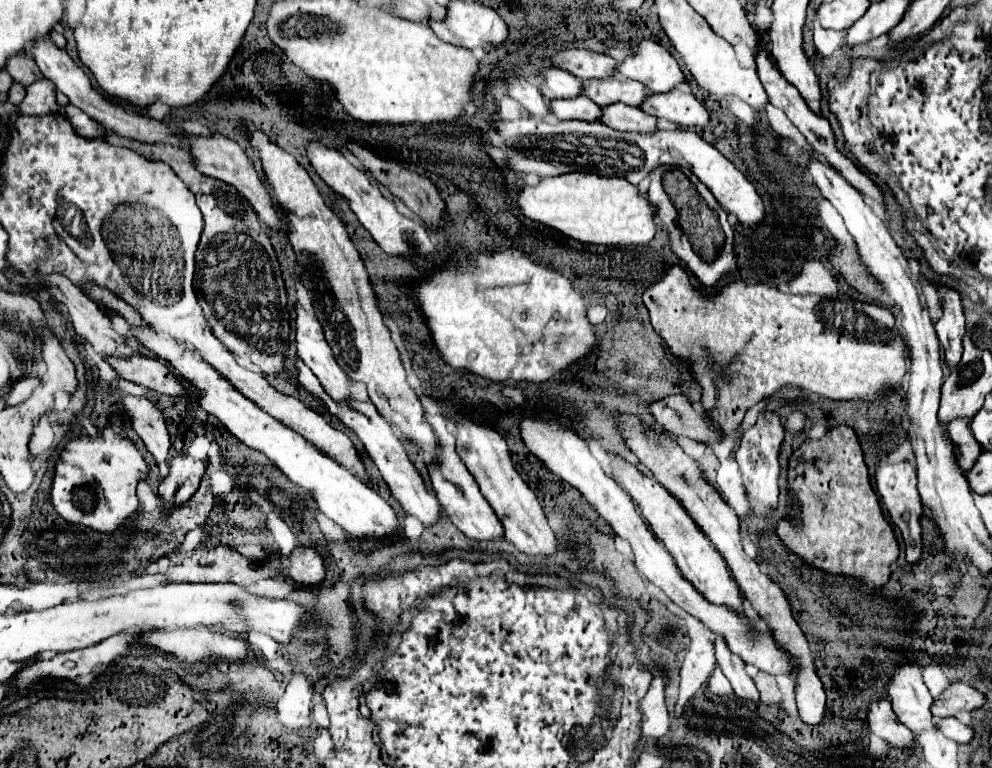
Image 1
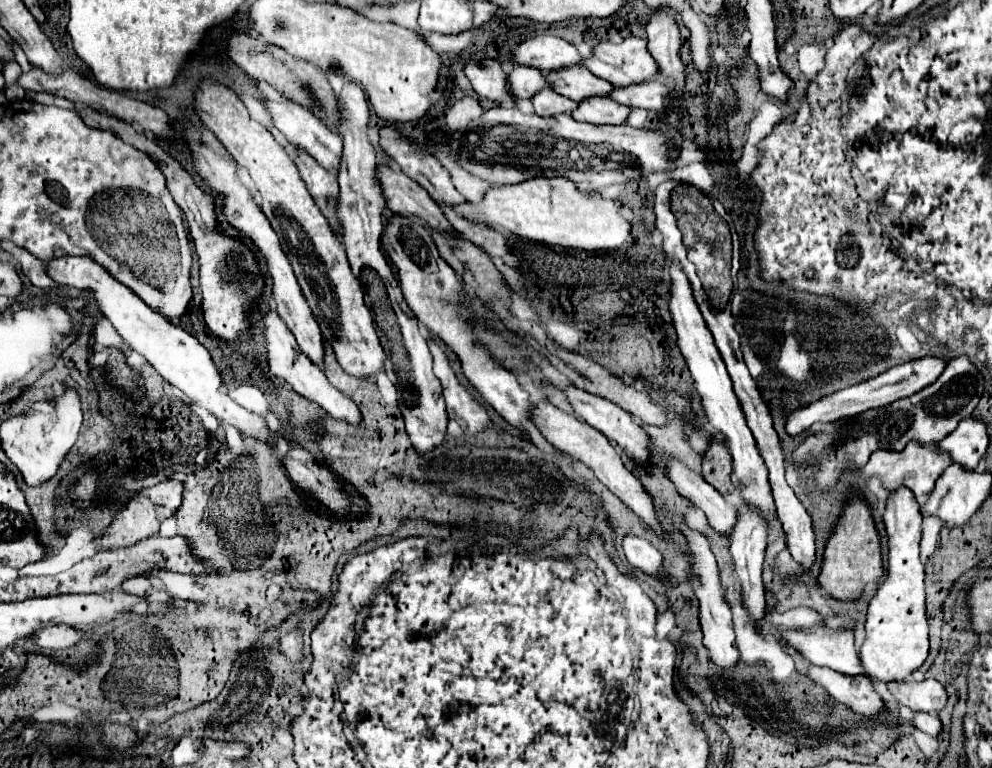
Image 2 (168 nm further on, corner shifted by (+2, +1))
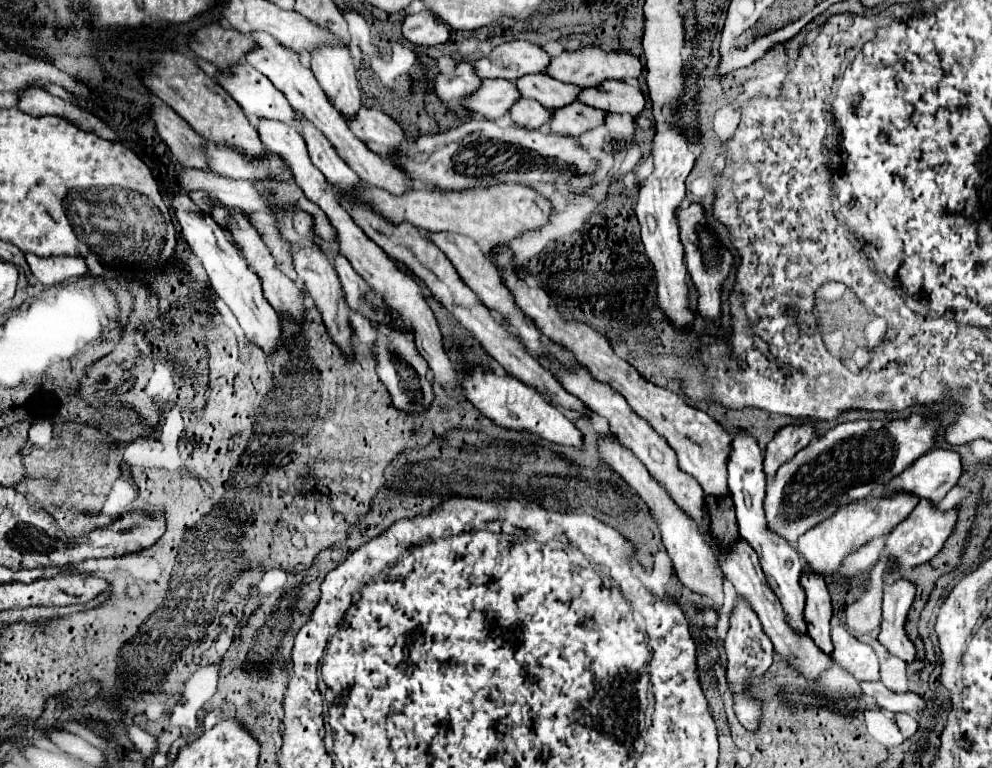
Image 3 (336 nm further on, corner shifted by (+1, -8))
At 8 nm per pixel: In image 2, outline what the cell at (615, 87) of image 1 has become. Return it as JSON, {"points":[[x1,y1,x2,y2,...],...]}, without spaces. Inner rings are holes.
{"points":[[562,67,548,73,546,79,556,93,566,95,574,101,590,99,594,95,610,95,610,91,614,91,612,83,606,83,606,79,600,79,594,73,586,71,586,67]]}

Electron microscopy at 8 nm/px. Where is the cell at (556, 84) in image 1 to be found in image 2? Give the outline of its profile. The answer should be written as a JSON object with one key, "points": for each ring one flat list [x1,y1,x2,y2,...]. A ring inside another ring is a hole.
{"points":[[516,67,510,75,508,75,508,83,512,93,518,99,532,99,534,93,538,93,544,87,550,87,550,83,546,83,546,79,542,79,542,71,538,71,536,67]]}

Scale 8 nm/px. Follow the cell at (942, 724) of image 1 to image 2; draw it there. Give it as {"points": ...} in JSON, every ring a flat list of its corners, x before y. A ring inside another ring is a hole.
{"points":[[916,713,914,725,918,729,926,731,926,733,932,733,932,735,940,735,942,733,942,721,936,715,930,715,930,713]]}

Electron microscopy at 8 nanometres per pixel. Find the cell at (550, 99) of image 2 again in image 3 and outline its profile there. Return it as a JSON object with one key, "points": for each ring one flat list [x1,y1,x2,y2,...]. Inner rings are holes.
{"points":[[519,98,509,110,513,124,517,128,527,128,527,130,543,130,551,120,551,114,553,110,543,108,537,100,531,98]]}

